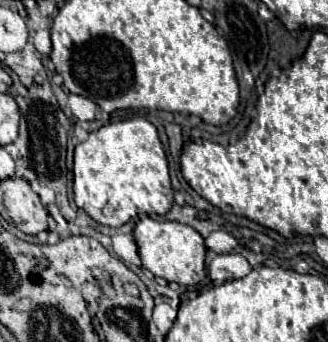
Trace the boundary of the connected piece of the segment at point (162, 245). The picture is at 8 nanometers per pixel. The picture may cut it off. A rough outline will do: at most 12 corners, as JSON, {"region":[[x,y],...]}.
{"region":[[172,220],[136,222],[142,266],[180,286],[206,278],[206,246]]}

